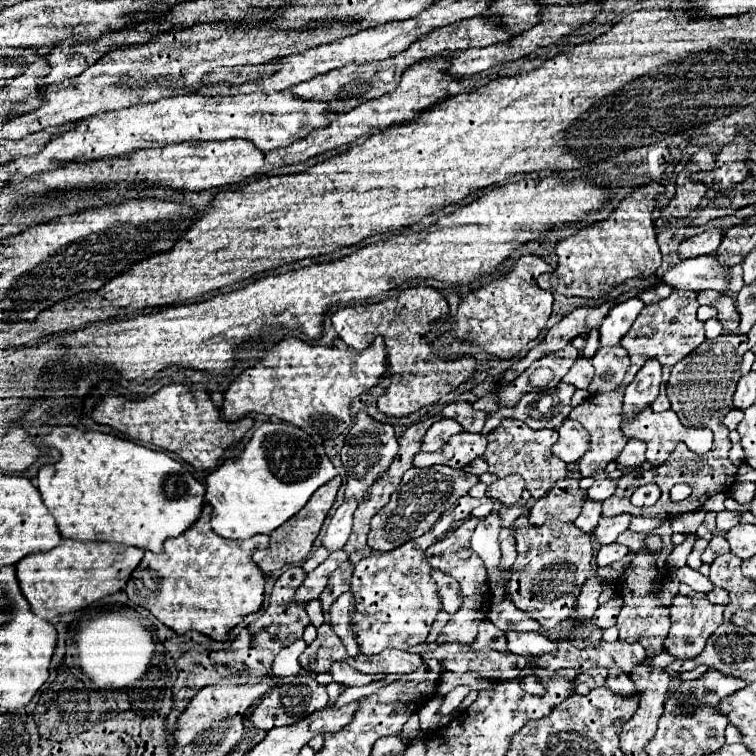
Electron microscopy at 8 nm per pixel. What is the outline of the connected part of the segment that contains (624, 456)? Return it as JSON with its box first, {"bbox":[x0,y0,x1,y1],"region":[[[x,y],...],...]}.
{"bbox":[615,439,645,467],"region":[[[629,439],[625,449],[619,453],[619,457],[615,459],[615,463],[623,465],[623,467],[633,467],[633,465],[641,465],[645,461],[645,445],[639,439]]]}

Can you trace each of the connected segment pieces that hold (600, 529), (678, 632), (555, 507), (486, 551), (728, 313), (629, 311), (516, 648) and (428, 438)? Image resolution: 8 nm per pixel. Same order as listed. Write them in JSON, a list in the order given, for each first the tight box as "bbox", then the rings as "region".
[{"bbox":[593,513,633,545],"region":[[[621,513],[621,515],[615,515],[615,517],[601,517],[599,525],[593,533],[595,533],[595,537],[601,545],[613,543],[617,539],[617,535],[623,533],[629,527],[631,519],[633,519],[633,515],[629,515],[629,513]]]},{"bbox":[665,601,723,659],"region":[[[709,601],[671,607],[671,629],[665,649],[681,659],[693,659],[703,651],[711,633],[721,625],[723,609]]]},{"bbox":[529,477,587,525],"region":[[[565,477],[557,481],[547,495],[535,501],[535,505],[529,511],[529,523],[543,525],[549,519],[561,519],[571,523],[575,521],[587,499],[587,491],[579,487],[577,479]]]},{"bbox":[471,511,511,585],"region":[[[491,511],[487,517],[479,519],[473,535],[471,535],[471,549],[479,555],[487,569],[489,585],[499,585],[501,579],[511,579],[511,569],[501,569],[501,547],[499,547],[499,533],[501,533],[501,515]]]},{"bbox":[697,291,739,333],"region":[[[699,291],[697,301],[699,305],[709,305],[717,309],[717,317],[723,323],[723,329],[727,333],[735,333],[739,329],[739,313],[729,295],[719,291]]]},{"bbox":[599,297,645,345],"region":[[[637,297],[617,303],[603,319],[603,325],[599,327],[601,345],[617,345],[619,339],[631,329],[633,321],[637,319],[637,315],[641,313],[643,307],[645,307],[645,303]]]},{"bbox":[507,631,555,655],"region":[[[507,631],[507,643],[509,651],[517,655],[543,655],[543,653],[553,653],[555,645],[543,637],[541,633],[521,633],[521,631]]]},{"bbox":[421,419,463,451],"region":[[[441,419],[431,425],[431,429],[425,435],[425,441],[421,445],[421,451],[435,451],[437,443],[447,441],[452,435],[463,432],[462,426],[455,419]]]}]

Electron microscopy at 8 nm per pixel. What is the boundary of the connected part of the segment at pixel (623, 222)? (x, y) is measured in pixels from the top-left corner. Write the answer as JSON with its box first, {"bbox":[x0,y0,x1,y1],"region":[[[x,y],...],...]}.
{"bbox":[537,183,661,297],"region":[[[647,183],[633,187],[629,195],[621,199],[617,209],[603,221],[575,229],[567,239],[555,243],[559,265],[553,273],[543,273],[537,283],[541,289],[561,293],[565,297],[603,297],[611,287],[633,277],[647,277],[661,265],[661,251],[655,239],[655,225],[651,217],[651,195],[661,185]]]}

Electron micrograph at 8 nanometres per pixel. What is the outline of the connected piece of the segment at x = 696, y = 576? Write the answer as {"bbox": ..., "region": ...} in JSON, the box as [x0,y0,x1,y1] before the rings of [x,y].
{"bbox":[675,565,713,593],"region":[[[688,565],[676,569],[675,574],[681,583],[687,584],[695,591],[707,593],[707,591],[713,589],[713,585],[711,585],[711,581],[707,577],[703,577],[699,571],[691,569]]]}

